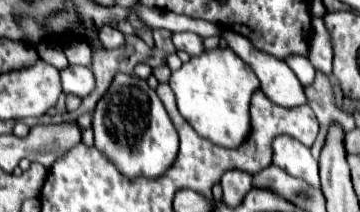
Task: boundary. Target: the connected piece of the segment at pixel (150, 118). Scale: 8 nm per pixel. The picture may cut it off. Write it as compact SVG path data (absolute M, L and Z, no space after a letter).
M119 73L109 91L97 103L93 113L93 133L95 147L115 163L121 175L129 179L137 177L161 177L175 163L179 151L177 131L157 99L157 93L147 85L147 81L135 75Z

